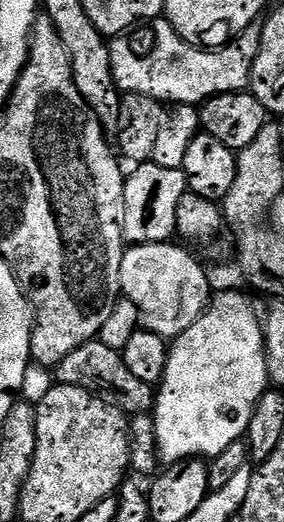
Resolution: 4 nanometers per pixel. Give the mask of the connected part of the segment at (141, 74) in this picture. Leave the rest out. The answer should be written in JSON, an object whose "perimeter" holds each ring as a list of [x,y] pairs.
{"perimeter":[[[167,18],[153,19],[147,24],[148,35],[137,30],[132,34],[117,35],[108,44],[110,49],[110,65],[117,88],[124,95],[145,95],[154,97],[168,105],[200,105],[213,95],[229,95],[235,91],[248,91],[252,81],[252,66],[260,44],[260,27],[247,27],[227,47],[219,49],[201,49],[181,39],[179,33],[172,28]]]}

